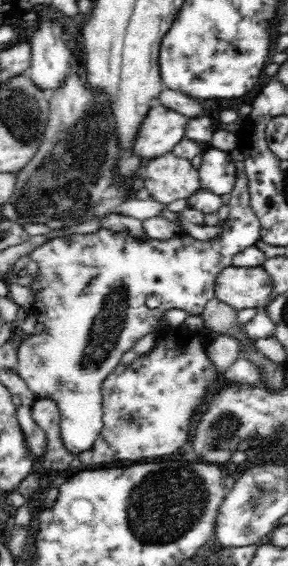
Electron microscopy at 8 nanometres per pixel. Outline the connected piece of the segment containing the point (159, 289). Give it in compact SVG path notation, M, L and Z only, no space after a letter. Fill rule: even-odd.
M238 148L238 149L234 149L234 151L230 151L230 154L235 165L237 178L235 181L234 189L230 192L230 199L228 202L229 215L224 222L221 222L224 227L224 232L222 232L222 235L220 235L218 239L214 239L214 241L200 241L200 240L194 239L190 235L185 235L185 234L182 234L179 237L168 239L168 240L159 240L159 239L150 238L148 239L148 241L140 241L140 240L134 239L131 235L128 235L127 233L114 233L112 231L108 231L106 229L100 228L98 229L98 231L94 231L94 232L88 232L88 233L83 233L83 234L74 233L74 235L67 235L64 237L52 239L52 241L47 241L43 243L42 245L40 245L39 247L36 247L33 251L29 253L29 256L31 257L31 259L38 263L38 275L36 275L32 283L30 283L29 285L30 290L32 291L34 295L34 304L33 304L32 309L36 309L37 321L42 323L45 329L40 334L32 334L32 335L29 335L28 338L22 340L22 342L20 343L17 349L18 362L16 366L16 371L19 373L19 376L22 379L24 379L24 383L26 383L26 385L28 385L28 389L30 389L30 391L34 393L36 399L50 399L52 401L55 401L55 404L58 406L59 416L61 419L59 423L60 428L61 428L61 439L63 440L63 443L64 443L64 446L66 447L67 452L72 453L72 454L87 452L87 450L91 449L91 446L94 444L94 440L96 440L99 437L99 434L101 433L101 430L103 429L103 418L104 418L104 410L102 409L102 383L104 383L104 380L106 379L106 377L108 377L110 373L112 373L114 369L117 368L117 365L121 364L120 359L122 359L122 355L124 355L124 353L128 353L128 351L130 351L130 349L134 347L134 343L136 343L138 339L142 339L144 335L150 335L150 333L156 333L156 331L164 332L167 328L172 328L172 327L168 327L168 325L162 325L162 315L166 315L166 311L168 311L168 309L182 309L186 311L188 315L203 313L206 302L210 301L210 299L212 299L215 296L215 284L217 281L217 275L226 266L233 264L232 258L234 257L234 255L236 255L236 253L238 253L239 251L242 251L245 247L254 245L258 240L261 239L262 227L258 219L258 216L256 215L256 212L252 209L252 206L250 205L251 197L250 197L250 190L248 189L248 185L249 185L248 176L246 175L246 170L245 170L245 165L244 165L244 153L242 153L242 151L240 151L240 148ZM151 295L156 296L158 297L158 299L160 299L160 305L158 305L158 307L148 307L148 305L146 305L146 299L148 299L148 297L150 297Z

